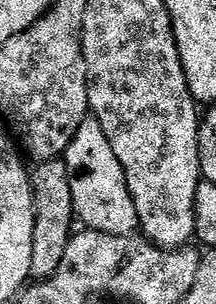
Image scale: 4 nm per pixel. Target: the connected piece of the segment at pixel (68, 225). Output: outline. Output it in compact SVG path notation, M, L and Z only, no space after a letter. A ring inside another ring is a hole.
M65 158L39 163L32 171L34 188L34 228L32 229L32 269L31 276L41 281L52 277L64 261L70 236L75 234L76 216L72 201L72 185L68 177Z

